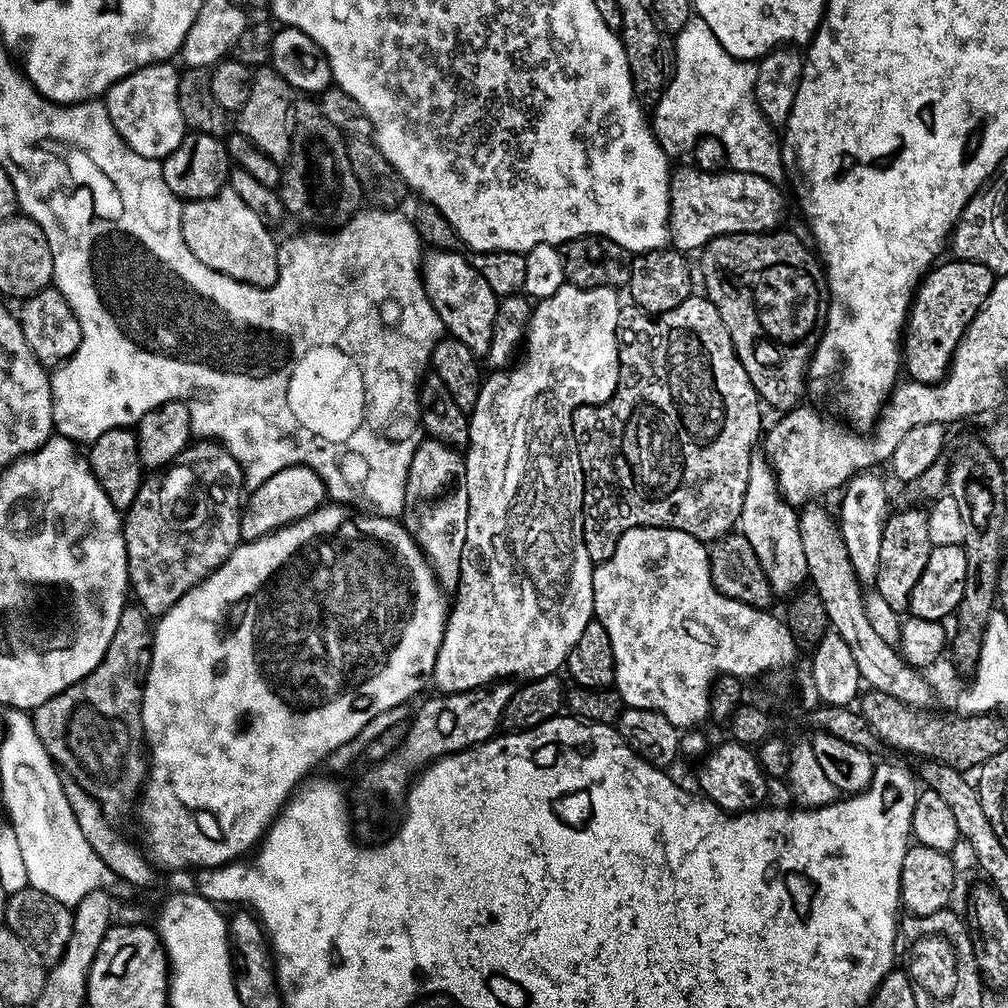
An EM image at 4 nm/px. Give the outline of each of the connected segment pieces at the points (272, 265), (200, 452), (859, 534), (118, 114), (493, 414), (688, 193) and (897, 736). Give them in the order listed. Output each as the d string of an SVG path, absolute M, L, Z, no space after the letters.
M226 186L219 196L189 200L182 207L182 238L187 246L210 270L218 270L223 276L266 288L275 284L279 275L276 265L277 241L272 241L266 221L248 209L232 188Z
M219 442L193 443L185 448L179 456L184 462L194 466L194 470L212 488L214 498L216 500L222 498L226 502L222 506L228 506L228 508L226 508L226 516L222 514L222 518L218 522L214 522L210 528L202 526L202 530L206 530L206 532L198 532L192 538L192 546L196 546L196 548L190 548L190 550L178 548L176 550L176 536L172 538L168 532L164 532L164 534L160 530L156 532L156 516L162 516L160 514L162 510L156 510L160 506L160 502L154 502L154 482L145 479L141 483L138 494L132 505L126 510L122 523L126 554L128 555L130 592L135 603L139 604L150 618L163 618L170 610L170 606L174 606L178 602L178 598L182 598L191 588L201 584L211 572L218 570L218 566L222 566L222 562L226 562L226 558L230 558L232 551L242 542L240 538L240 514L242 493L245 491L245 487L244 473L240 470L240 463Z
M876 470L857 472L842 489L844 497L840 500L840 514L838 513L838 525L846 554L858 580L868 586L875 585L876 582L878 562L882 554L882 530L890 515L888 492L878 473Z
M148 62L135 72L122 76L103 97L114 130L139 156L163 161L182 142L186 134L182 109L178 107L180 72L172 62Z
M565 282L557 291L558 294L558 356L548 354L546 346L530 346L530 350L522 350L518 363L507 370L496 370L492 377L485 379L480 385L478 402L472 407L468 418L468 442L463 453L464 469L466 470L466 494L468 495L468 517L466 518L466 546L462 546L462 562L460 563L460 584L456 587L454 599L451 601L448 621L444 624L442 646L438 650L438 658L434 662L432 680L441 693L465 692L481 688L484 684L495 684L498 680L507 680L524 676L525 681L535 680L537 676L551 676L559 673L568 663L570 650L574 650L574 642L582 638L582 630L594 619L594 582L592 569L594 561L586 550L583 541L583 490L584 476L582 462L579 461L578 450L572 433L572 415L583 404L606 403L614 394L619 382L620 372L620 310L617 289L614 288L577 288Z
M686 164L673 171L671 178L671 214L669 229L674 235L672 244L685 254L703 249L716 237L742 234L743 232L770 232L781 227L784 220L784 196L781 185L770 182L758 174L746 174L735 170L722 172L703 171L693 164Z
M871 688L859 697L858 711L866 719L870 730L889 749L892 747L902 752L924 756L926 760L941 762L963 774L972 769L975 771L994 754L1000 753L1007 743L1004 730L993 715L962 715L954 712L938 716L932 714L933 712L910 708L892 696Z

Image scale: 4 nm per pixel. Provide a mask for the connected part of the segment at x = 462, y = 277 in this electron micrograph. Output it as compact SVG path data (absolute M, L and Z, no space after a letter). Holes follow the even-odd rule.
M432 250L422 260L422 283L428 301L442 318L447 335L458 342L466 342L478 358L488 355L492 341L498 297L496 291L482 278L467 255L459 256L456 250ZM429 255L429 256L428 256Z

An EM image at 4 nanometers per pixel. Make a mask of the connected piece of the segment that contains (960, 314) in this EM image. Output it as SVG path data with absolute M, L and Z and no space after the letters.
M957 260L937 263L919 281L911 305L908 309L908 322L902 337L902 368L911 379L923 384L937 384L944 379L952 355L959 340L964 337L968 323L978 314L986 302L994 283L994 273L986 266L973 260Z

